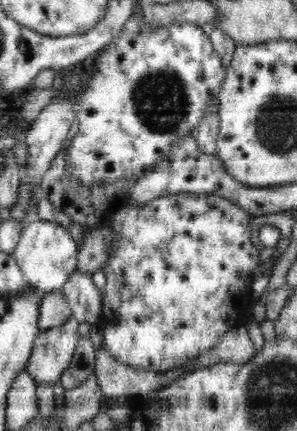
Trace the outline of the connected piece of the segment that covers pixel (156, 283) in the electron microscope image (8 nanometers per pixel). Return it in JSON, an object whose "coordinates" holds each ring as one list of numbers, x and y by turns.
{"coordinates":[[182,191,176,195,162,195,162,197,152,199,141,206,132,206,126,200,107,220,101,221,96,228,109,229,111,241,113,241,110,257,101,269,106,275,104,289,101,289,103,302,99,322,103,331,103,347,106,347,116,360,126,366,137,370,167,372,172,368,190,364,196,357,208,353,208,350,212,349,231,327,244,324,251,317,253,273,258,261,260,261,260,251,256,247,255,232,250,227,250,221,253,217,242,206,238,206,230,199,210,193,192,194]]}

